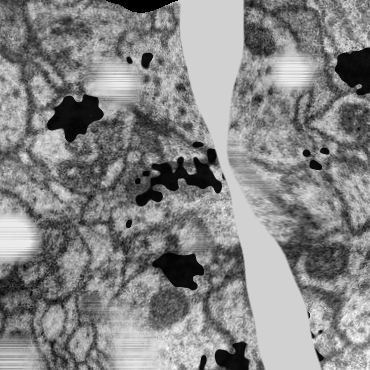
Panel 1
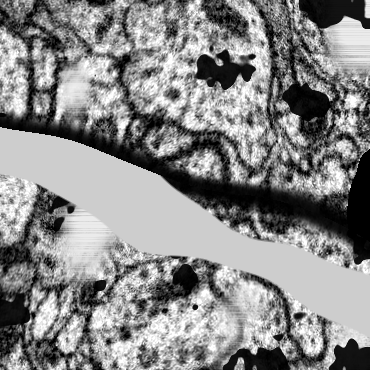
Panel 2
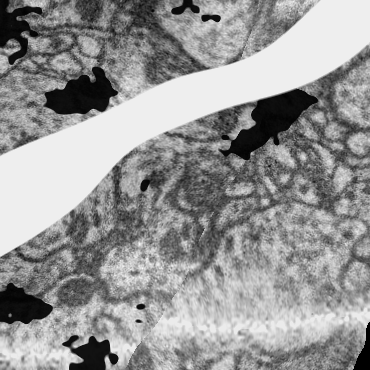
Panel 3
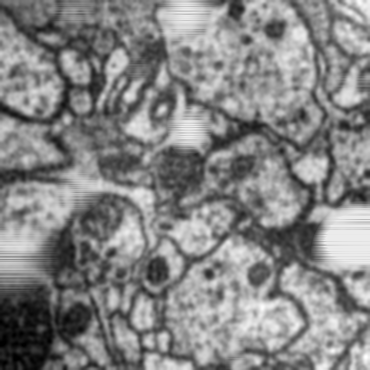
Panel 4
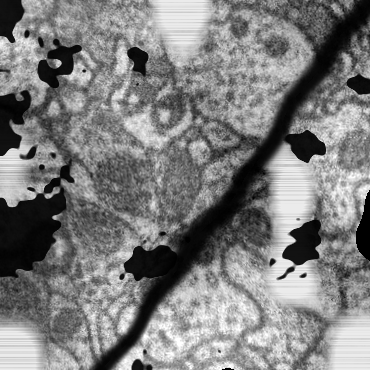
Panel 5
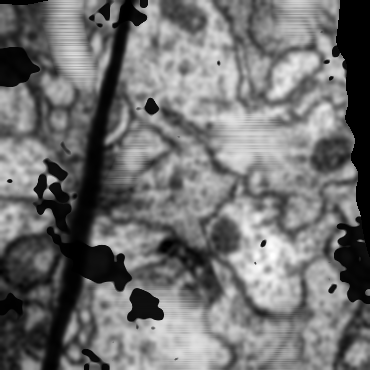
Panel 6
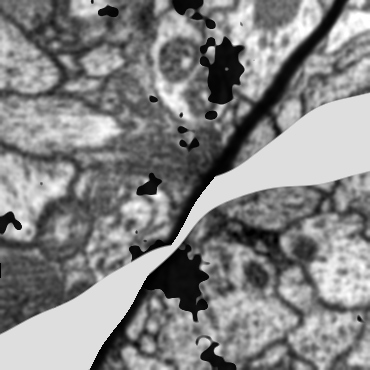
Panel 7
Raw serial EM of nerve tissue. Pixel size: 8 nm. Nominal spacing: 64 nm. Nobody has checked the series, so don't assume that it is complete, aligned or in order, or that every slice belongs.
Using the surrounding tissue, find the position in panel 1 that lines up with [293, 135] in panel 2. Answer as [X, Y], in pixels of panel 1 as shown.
[338, 132]

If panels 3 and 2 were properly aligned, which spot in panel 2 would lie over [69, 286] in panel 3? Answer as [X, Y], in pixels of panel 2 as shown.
[268, 223]

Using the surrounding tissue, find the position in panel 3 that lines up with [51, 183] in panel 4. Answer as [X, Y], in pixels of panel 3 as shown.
[234, 54]

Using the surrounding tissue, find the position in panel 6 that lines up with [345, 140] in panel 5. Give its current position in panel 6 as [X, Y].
[319, 146]

